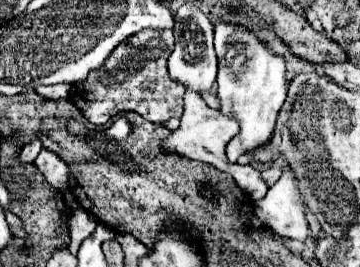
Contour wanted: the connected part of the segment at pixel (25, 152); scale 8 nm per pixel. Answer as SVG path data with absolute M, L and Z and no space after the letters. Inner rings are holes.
M32 139L32 143L28 143L22 151L20 151L20 161L22 163L34 163L34 159L36 159L36 155L38 155L38 151L40 151L40 139Z

